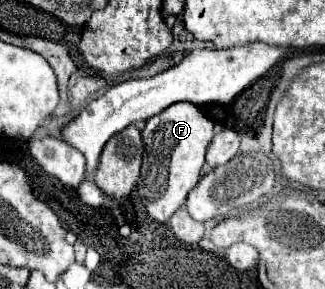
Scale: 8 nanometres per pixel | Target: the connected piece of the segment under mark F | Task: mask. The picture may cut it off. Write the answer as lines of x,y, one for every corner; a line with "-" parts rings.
181,101
167,107
163,113
147,119
141,133
145,153
137,191
151,219
165,225
171,219
171,213
183,207
187,193
197,185
201,177
205,149
213,139
213,121
207,119
197,105

